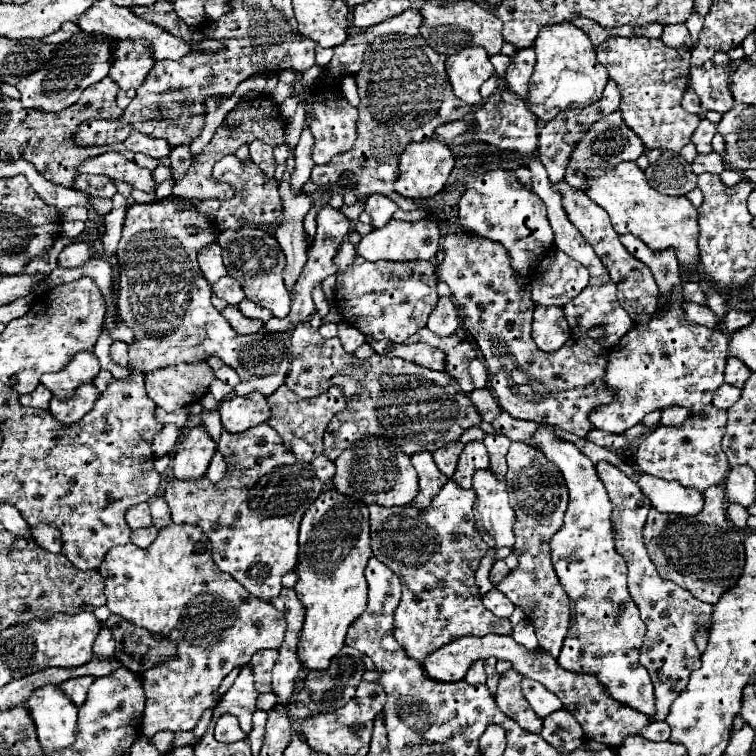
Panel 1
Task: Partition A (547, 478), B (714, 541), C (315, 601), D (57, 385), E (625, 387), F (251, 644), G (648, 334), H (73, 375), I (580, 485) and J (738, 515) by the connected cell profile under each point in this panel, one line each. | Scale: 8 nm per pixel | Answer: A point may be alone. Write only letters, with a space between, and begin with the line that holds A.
A
B
C
D H
E G
F
I
J

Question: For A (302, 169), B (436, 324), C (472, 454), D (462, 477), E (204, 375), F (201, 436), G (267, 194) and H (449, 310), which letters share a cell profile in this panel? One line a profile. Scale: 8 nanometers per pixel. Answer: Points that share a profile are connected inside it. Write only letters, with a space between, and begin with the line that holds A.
A
B H
C D
E
F
G

